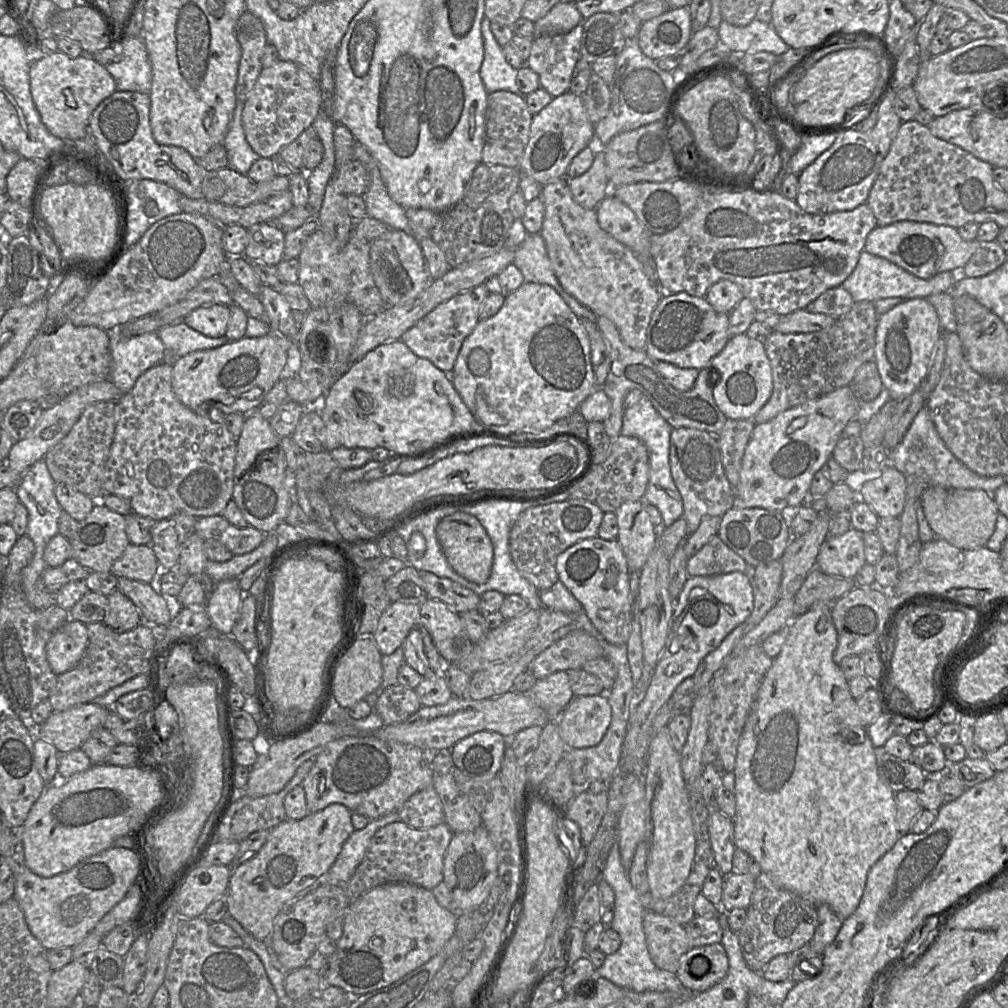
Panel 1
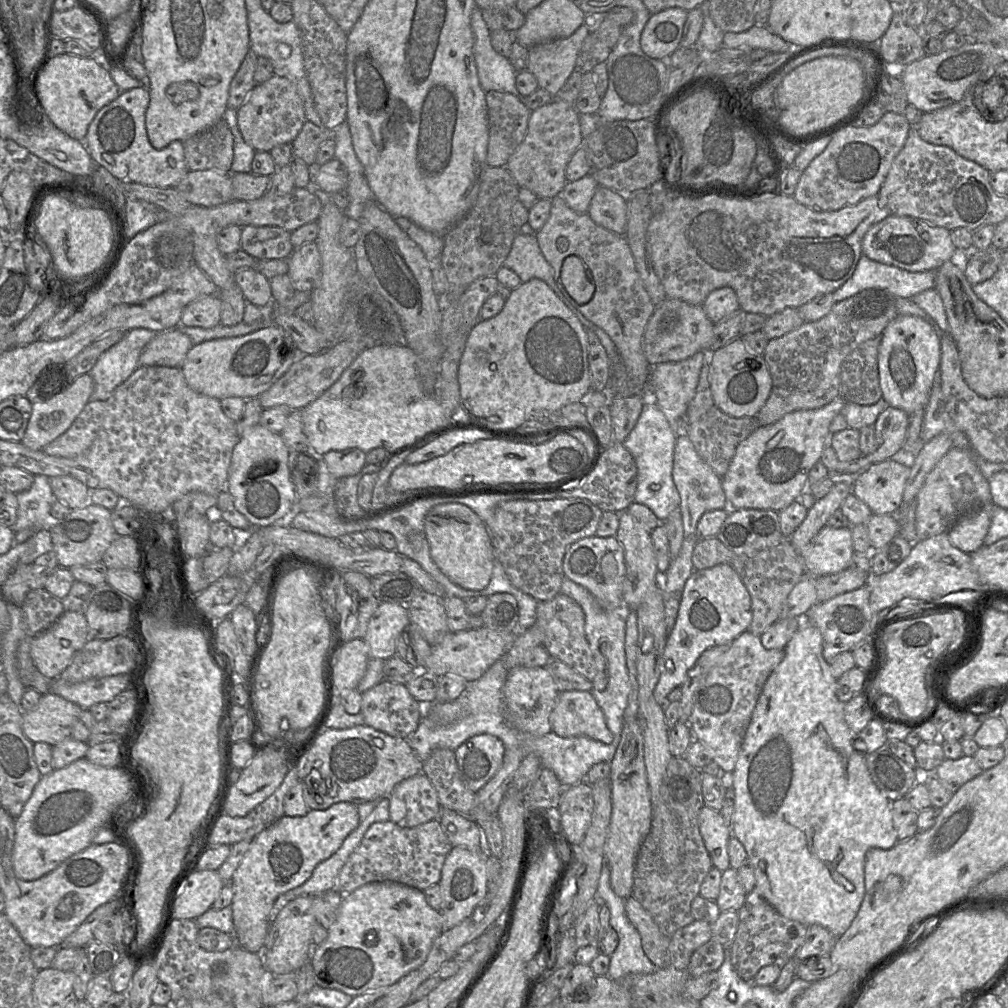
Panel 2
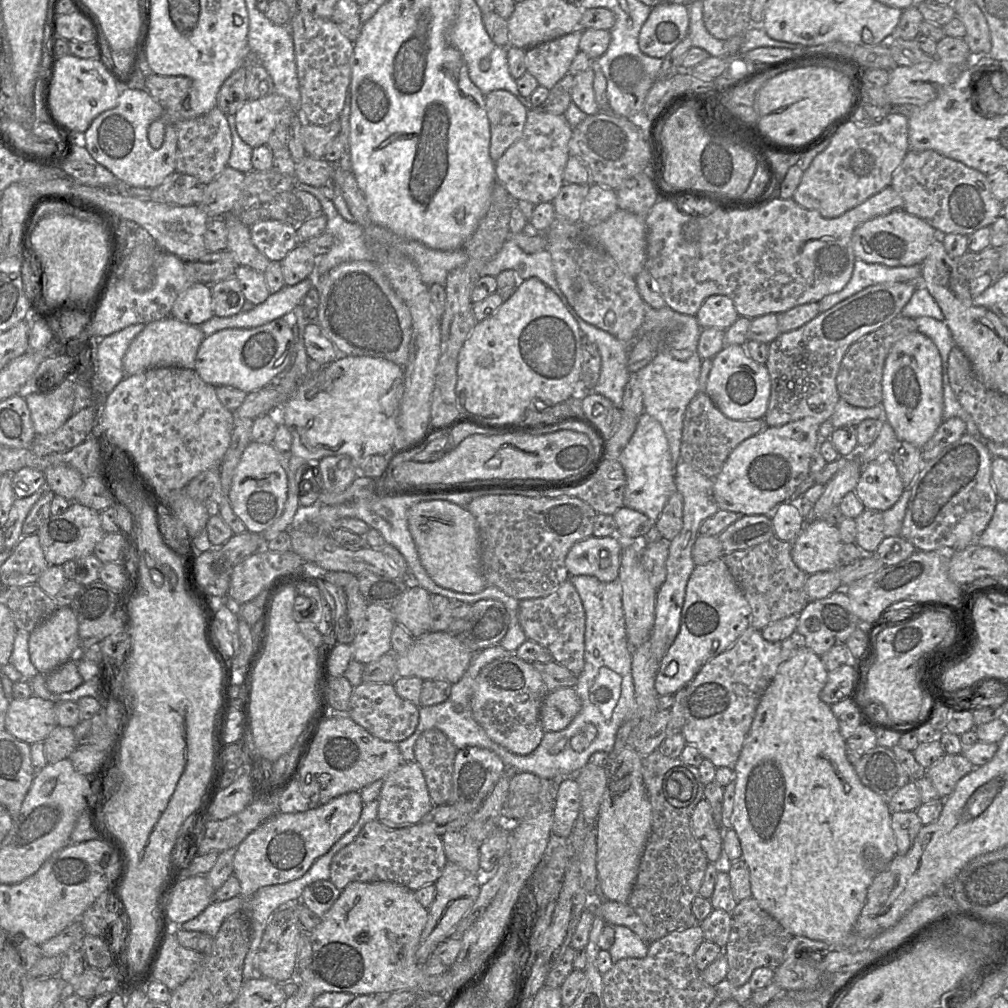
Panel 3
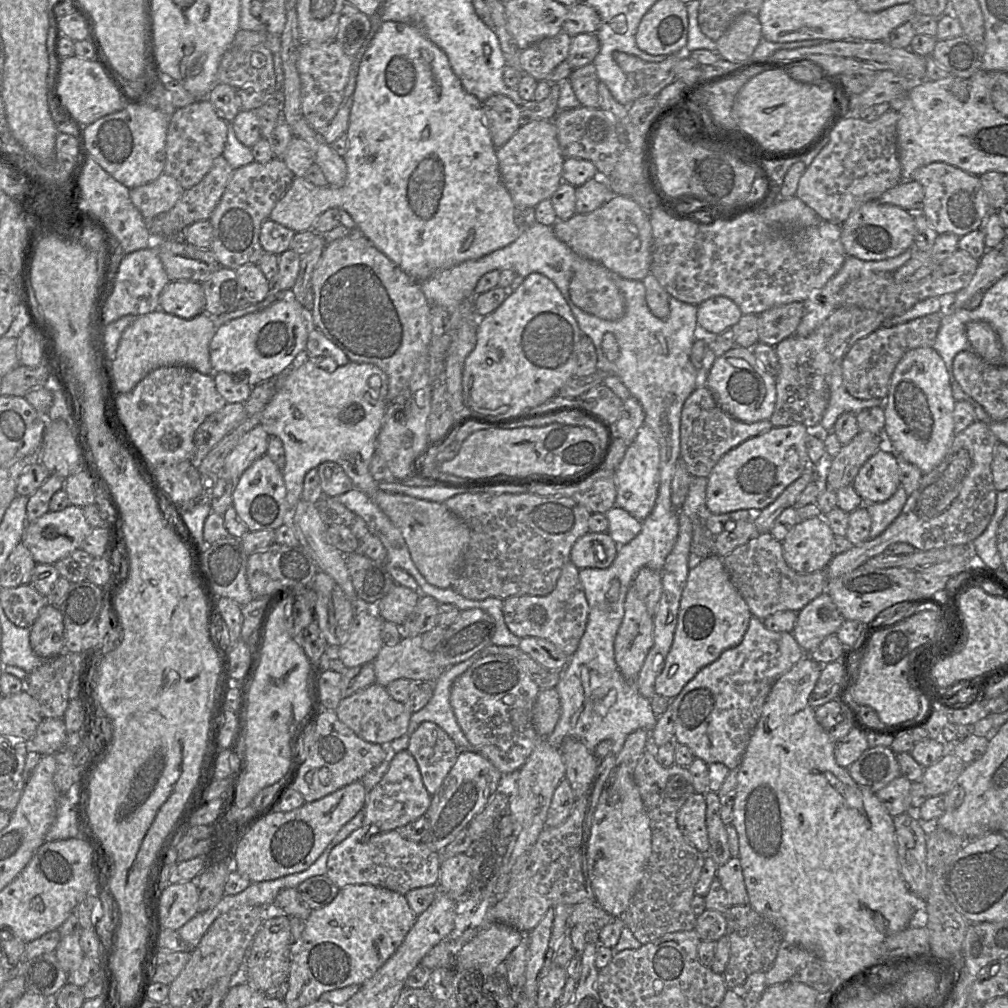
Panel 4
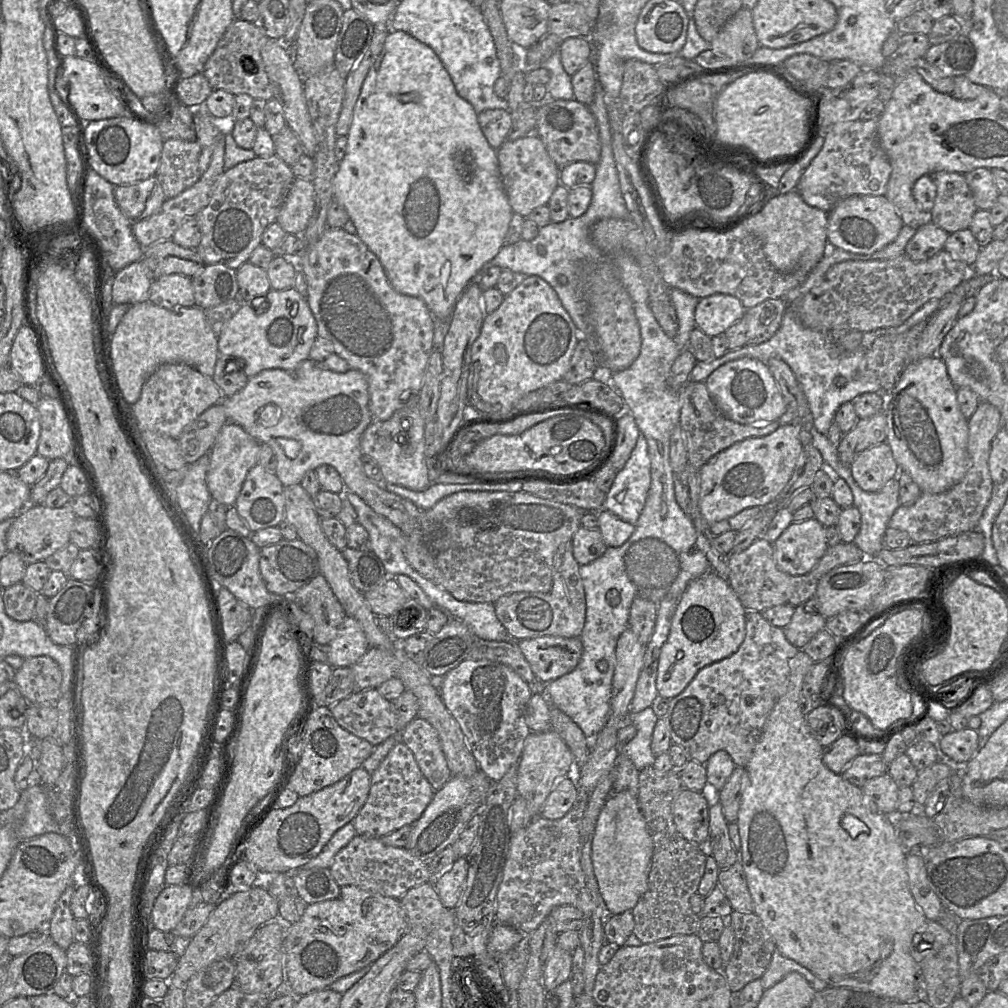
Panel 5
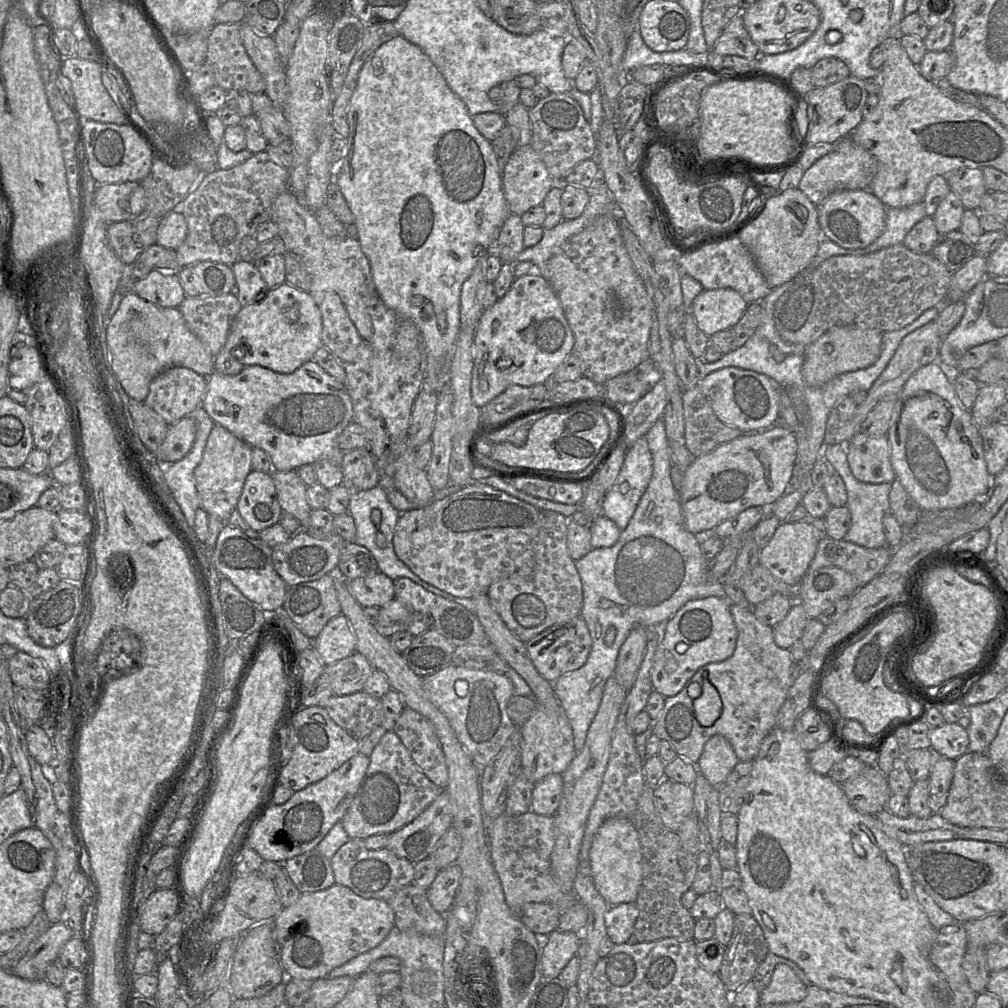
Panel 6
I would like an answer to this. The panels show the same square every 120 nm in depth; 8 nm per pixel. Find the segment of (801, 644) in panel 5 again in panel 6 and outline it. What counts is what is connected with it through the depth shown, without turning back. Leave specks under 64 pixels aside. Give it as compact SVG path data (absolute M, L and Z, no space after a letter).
M793 602L786 617L772 627L775 644L780 648L789 649L800 640L808 619L801 602Z

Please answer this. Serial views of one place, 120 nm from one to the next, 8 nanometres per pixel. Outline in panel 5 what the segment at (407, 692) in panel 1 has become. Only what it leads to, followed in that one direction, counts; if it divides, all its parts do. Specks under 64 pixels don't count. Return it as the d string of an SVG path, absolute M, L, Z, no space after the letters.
M377 689L355 692L328 708L342 728L373 746L383 743L387 738L398 733L398 718L394 704L382 697Z

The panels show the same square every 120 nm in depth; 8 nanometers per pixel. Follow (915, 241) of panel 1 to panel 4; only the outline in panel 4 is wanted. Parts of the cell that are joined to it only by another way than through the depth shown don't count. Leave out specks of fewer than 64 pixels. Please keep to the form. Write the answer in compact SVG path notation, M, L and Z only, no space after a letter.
M876 200L855 209L841 224L841 242L846 255L864 261L893 258L914 246L916 235L915 213Z

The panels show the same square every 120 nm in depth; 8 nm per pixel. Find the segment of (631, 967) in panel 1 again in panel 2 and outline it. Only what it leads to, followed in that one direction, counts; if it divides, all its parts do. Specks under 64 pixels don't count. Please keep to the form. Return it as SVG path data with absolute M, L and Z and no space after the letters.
M606 862L602 866L596 896L610 910L610 926L618 934L617 948L609 956L610 965L607 976L619 979L627 974L651 974L658 968L646 956L637 929L627 918L625 899L617 896L610 884L610 868Z

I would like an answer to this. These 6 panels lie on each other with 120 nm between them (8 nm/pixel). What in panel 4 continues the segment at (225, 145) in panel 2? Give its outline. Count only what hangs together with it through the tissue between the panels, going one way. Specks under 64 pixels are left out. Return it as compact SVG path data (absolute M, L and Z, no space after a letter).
M198 100L186 107L176 109L170 117L165 144L164 174L175 178L184 190L198 184L210 171L214 160L221 156L227 139L227 124L219 118L210 101Z

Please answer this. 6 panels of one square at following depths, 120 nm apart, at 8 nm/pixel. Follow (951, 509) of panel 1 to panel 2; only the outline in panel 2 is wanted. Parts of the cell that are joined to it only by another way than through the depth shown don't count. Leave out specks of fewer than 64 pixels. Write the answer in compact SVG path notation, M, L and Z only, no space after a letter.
M993 503L959 518L947 532L951 544L962 552L972 554L983 546L992 519Z

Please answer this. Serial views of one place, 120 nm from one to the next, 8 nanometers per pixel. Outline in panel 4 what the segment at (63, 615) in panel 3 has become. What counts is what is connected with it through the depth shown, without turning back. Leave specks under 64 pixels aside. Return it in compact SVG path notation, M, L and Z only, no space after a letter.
M46 604L30 628L29 642L42 659L54 658L64 651L63 618L58 608Z

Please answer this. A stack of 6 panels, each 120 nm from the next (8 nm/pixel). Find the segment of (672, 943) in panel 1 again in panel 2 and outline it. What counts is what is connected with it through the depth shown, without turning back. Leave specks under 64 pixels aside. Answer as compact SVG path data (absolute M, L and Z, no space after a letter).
M632 896L625 899L627 918L640 934L642 948L646 956L658 968L669 965L670 937L664 935L651 915Z

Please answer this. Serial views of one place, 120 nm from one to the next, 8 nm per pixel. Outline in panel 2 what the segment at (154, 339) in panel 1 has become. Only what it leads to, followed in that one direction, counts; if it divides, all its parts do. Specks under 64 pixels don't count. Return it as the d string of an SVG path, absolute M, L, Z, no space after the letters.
M146 328L131 329L101 354L89 372L94 381L90 401L110 398L114 390L139 367L140 354L156 333Z

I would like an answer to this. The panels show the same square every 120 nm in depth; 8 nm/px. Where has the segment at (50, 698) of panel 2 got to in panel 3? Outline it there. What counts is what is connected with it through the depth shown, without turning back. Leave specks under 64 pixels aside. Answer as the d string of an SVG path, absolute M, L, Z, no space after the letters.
M32 695L28 699L10 700L5 717L5 728L18 740L30 745L37 742L43 742L57 725L58 722L54 702L44 700L35 695Z

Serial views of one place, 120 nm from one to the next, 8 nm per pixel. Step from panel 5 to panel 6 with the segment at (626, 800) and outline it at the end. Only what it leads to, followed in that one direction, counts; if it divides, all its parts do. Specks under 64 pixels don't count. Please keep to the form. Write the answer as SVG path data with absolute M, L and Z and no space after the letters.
M631 818L605 820L593 838L589 860L594 885L610 906L636 902L643 878L642 848Z

